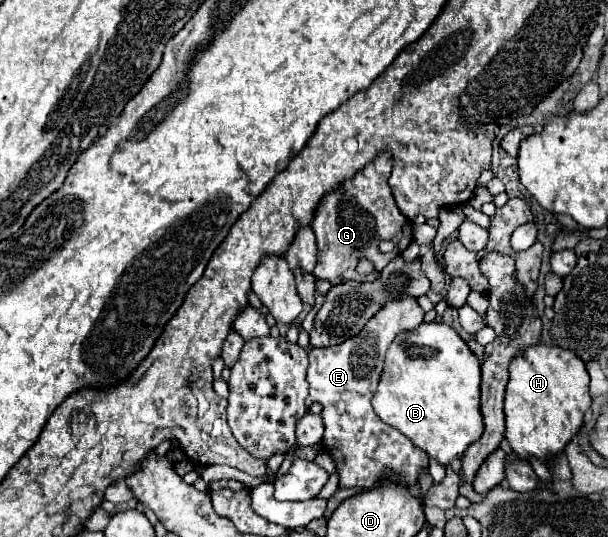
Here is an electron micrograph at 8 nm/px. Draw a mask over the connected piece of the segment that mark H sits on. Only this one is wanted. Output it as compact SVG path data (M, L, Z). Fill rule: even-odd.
M534 344L526 350L518 352L514 360L510 362L510 380L506 386L506 400L504 400L504 414L506 414L506 440L512 446L512 452L516 456L522 456L524 460L528 456L536 456L540 460L548 460L548 456L556 456L564 450L564 446L576 436L576 432L582 426L584 414L590 408L590 394L588 384L590 376L586 372L586 366L582 360L560 346L548 346L548 344Z

